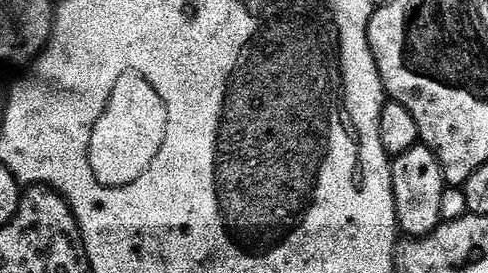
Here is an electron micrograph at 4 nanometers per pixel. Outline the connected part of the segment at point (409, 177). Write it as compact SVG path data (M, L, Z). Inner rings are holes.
M422 144L409 148L409 152L394 155L391 163L391 187L393 188L393 200L395 201L395 219L399 222L399 230L408 239L423 238L431 234L443 222L441 216L441 196L445 189L443 169L437 160L437 156L428 146Z

